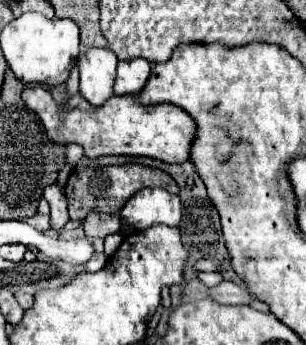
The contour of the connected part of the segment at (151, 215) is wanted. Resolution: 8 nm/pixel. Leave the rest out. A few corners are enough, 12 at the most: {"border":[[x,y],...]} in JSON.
{"border":[[140,189],[120,215],[140,231],[180,223],[180,197]]}

